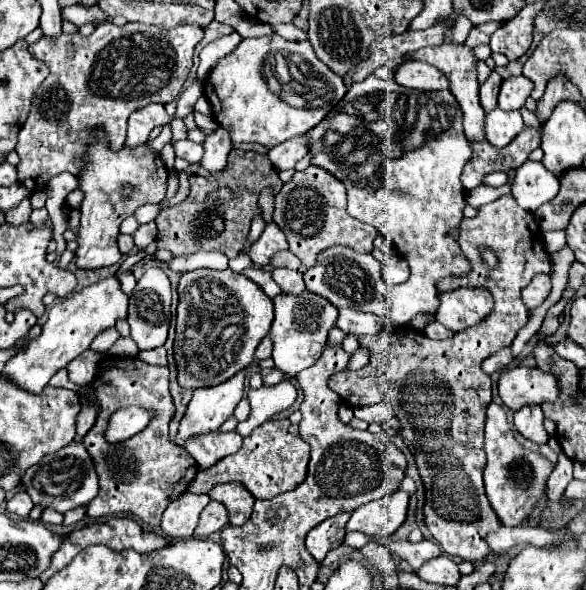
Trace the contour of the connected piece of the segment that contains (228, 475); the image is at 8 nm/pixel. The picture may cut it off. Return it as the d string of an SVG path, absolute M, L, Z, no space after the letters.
M267 421L261 427L257 427L249 437L243 439L243 447L235 455L221 459L217 465L205 471L199 471L189 485L189 491L209 493L217 483L239 481L245 483L245 487L253 493L255 499L273 499L279 493L295 489L305 479L309 449L311 447L307 441L289 433L287 421Z

